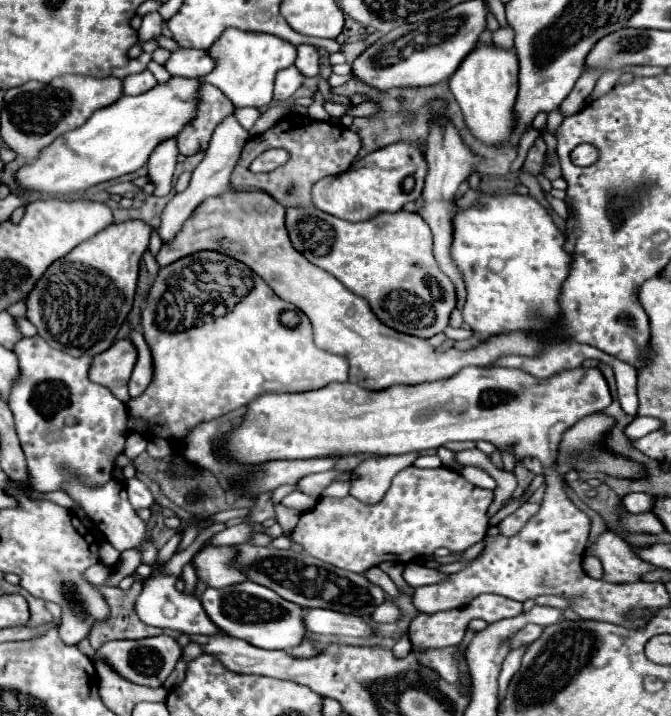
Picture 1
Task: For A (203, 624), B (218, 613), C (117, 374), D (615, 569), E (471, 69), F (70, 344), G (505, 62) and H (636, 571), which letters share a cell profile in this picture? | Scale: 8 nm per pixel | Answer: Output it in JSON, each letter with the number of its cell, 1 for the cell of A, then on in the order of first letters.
{"A":1,"B":2,"C":3,"D":4,"E":5,"F":6,"G":5,"H":4}

